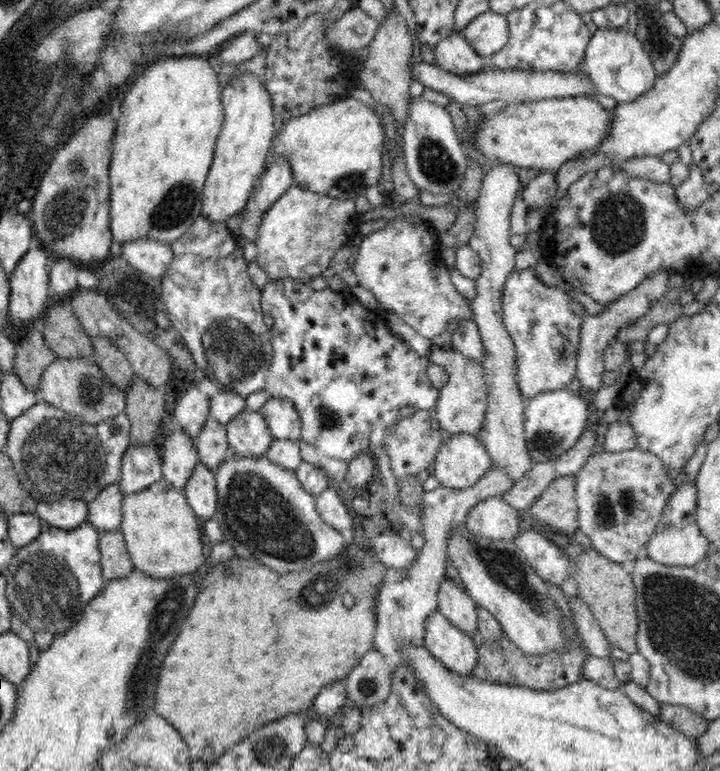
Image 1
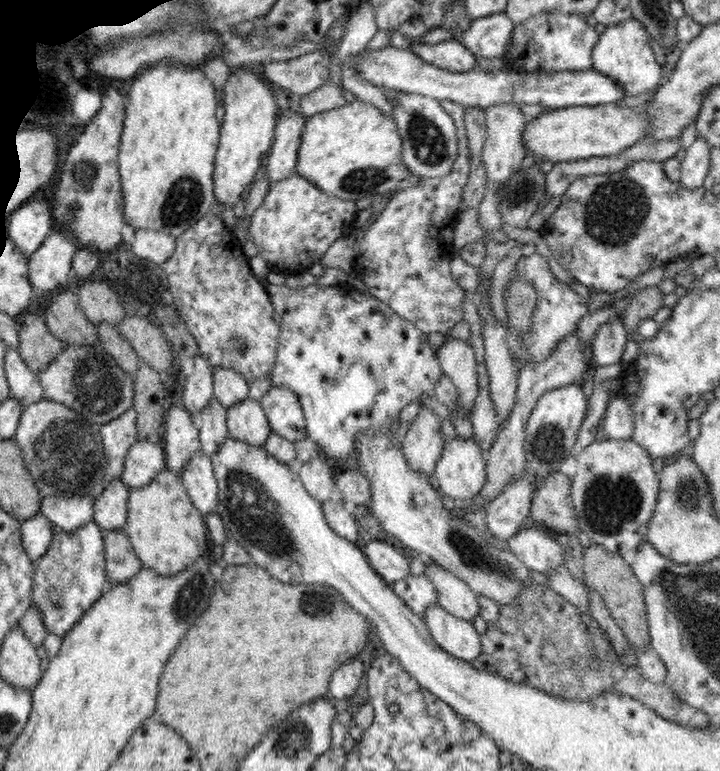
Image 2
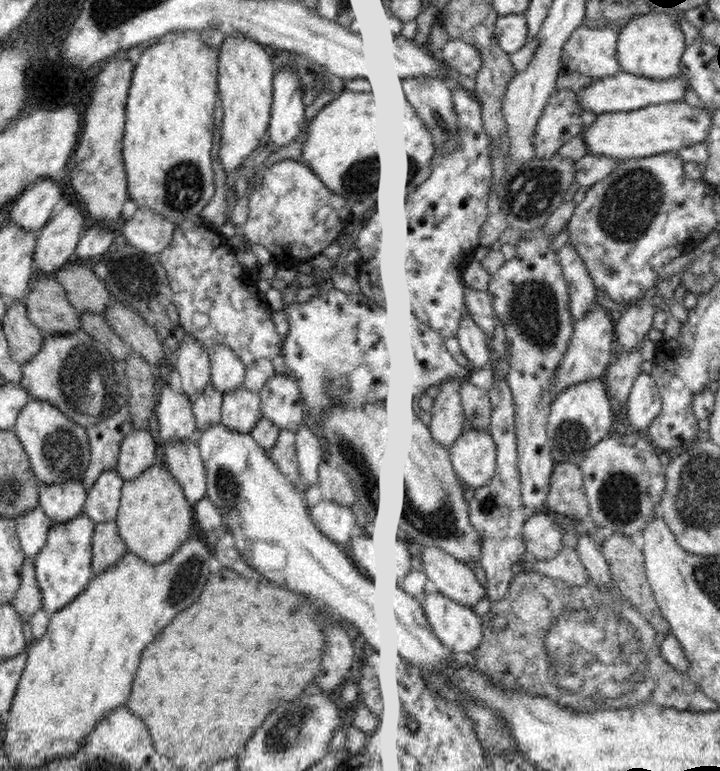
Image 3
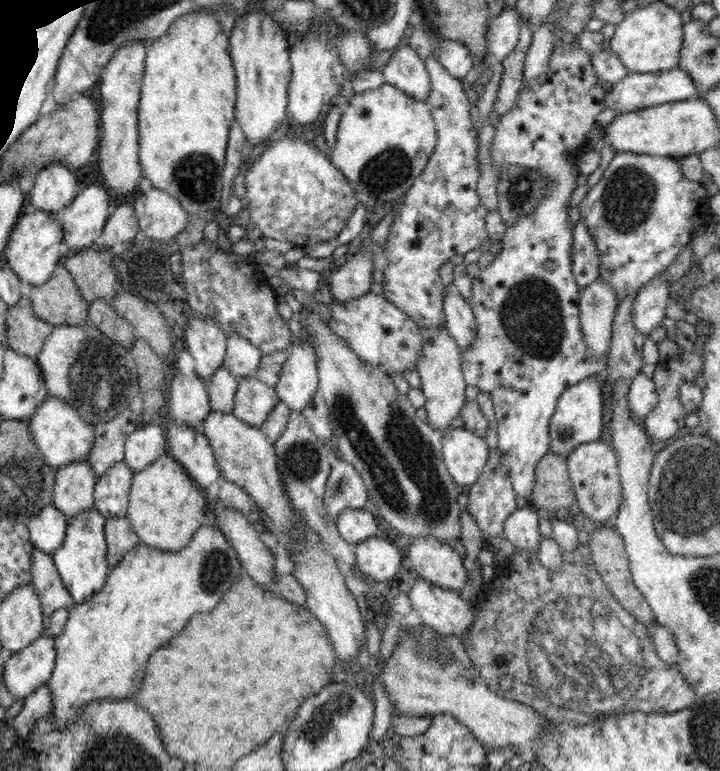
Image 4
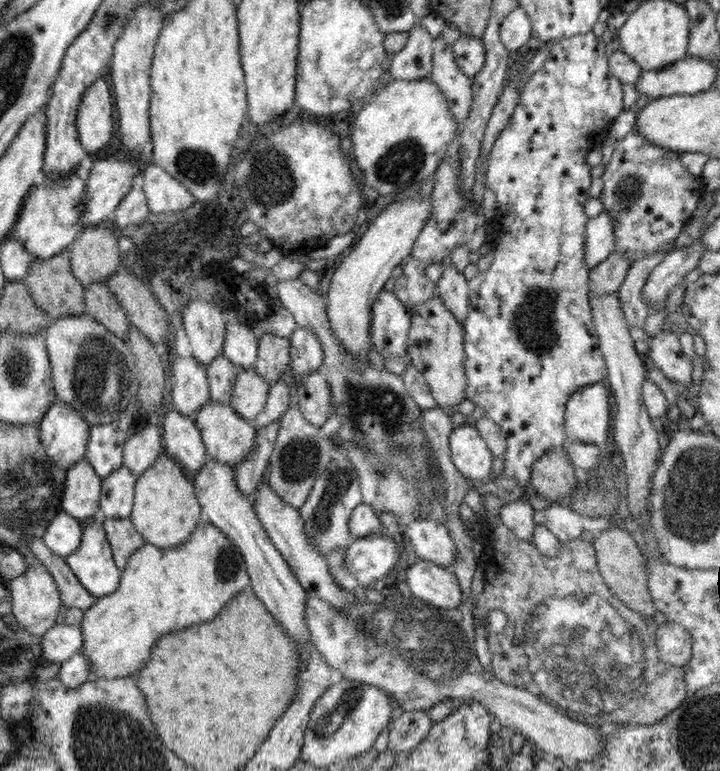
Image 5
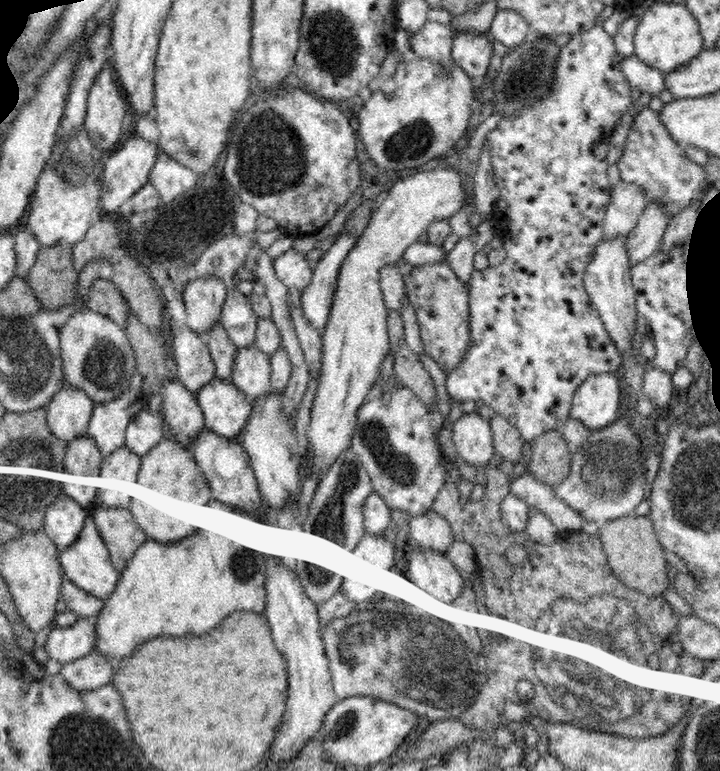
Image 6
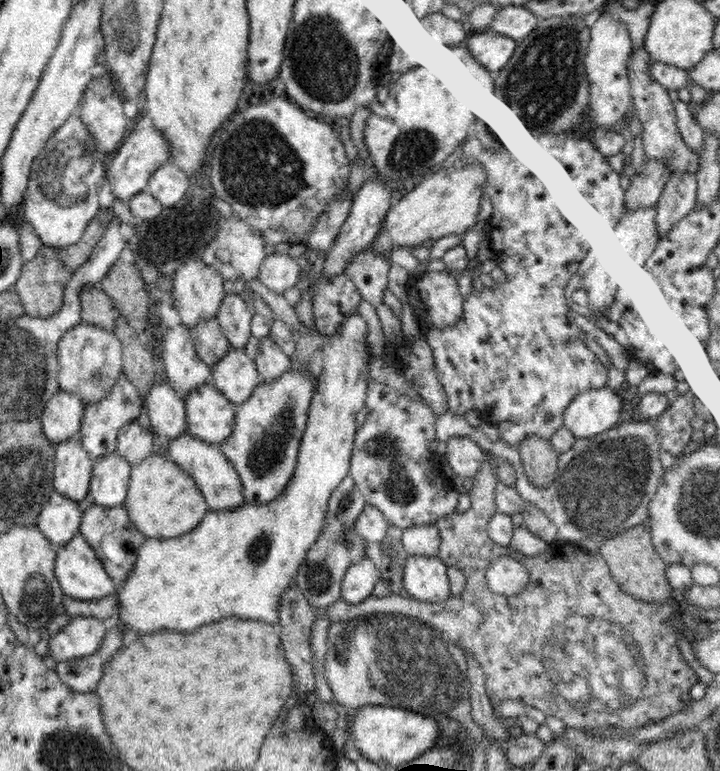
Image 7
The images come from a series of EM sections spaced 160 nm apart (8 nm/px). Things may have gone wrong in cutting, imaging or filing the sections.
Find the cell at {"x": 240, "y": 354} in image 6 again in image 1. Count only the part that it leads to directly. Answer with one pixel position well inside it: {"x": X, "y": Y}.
{"x": 249, "y": 436}

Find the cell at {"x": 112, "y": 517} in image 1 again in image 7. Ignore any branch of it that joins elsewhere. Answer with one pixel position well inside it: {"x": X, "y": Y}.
{"x": 111, "y": 474}

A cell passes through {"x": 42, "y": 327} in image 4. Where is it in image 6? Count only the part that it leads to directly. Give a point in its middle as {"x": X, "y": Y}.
{"x": 17, "y": 300}

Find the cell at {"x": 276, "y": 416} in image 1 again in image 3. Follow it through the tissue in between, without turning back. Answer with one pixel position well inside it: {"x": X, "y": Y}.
{"x": 280, "y": 402}

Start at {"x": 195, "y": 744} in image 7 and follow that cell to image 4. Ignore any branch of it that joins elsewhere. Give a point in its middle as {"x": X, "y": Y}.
{"x": 236, "y": 675}

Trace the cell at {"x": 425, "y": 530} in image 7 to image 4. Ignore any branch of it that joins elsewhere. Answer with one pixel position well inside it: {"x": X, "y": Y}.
{"x": 436, "y": 562}

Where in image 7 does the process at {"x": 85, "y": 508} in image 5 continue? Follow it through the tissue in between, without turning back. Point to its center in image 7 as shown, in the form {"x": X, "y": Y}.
{"x": 74, "y": 467}

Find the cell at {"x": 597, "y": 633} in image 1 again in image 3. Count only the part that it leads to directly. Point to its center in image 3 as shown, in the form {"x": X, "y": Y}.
{"x": 566, "y": 567}

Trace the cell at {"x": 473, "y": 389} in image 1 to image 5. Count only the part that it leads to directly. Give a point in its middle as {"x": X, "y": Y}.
{"x": 453, "y": 287}

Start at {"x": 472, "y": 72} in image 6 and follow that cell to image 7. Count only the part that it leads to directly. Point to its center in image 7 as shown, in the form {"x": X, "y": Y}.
{"x": 491, "y": 51}

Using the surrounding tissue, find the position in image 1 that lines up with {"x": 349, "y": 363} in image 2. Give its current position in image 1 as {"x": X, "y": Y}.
{"x": 350, "y": 364}

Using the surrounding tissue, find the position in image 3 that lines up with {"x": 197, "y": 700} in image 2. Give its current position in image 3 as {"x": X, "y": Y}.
{"x": 171, "y": 699}

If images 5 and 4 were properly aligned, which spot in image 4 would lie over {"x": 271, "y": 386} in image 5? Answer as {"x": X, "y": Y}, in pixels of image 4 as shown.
{"x": 273, "y": 384}

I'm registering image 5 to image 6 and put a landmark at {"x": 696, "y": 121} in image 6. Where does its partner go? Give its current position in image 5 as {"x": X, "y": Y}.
{"x": 693, "y": 119}

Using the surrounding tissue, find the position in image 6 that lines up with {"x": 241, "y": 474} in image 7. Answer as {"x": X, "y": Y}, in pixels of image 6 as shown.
{"x": 251, "y": 457}

